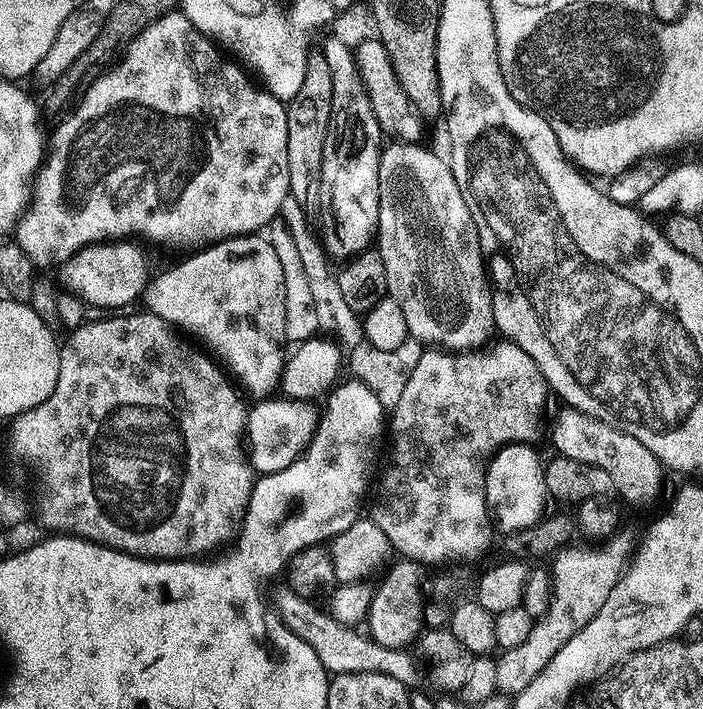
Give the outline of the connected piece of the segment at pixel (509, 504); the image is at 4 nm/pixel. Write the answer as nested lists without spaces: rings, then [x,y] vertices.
[[[531,443],[505,444],[488,461],[486,470],[486,502],[491,519],[501,533],[526,530],[545,515],[544,500],[549,499],[544,485],[544,464]]]

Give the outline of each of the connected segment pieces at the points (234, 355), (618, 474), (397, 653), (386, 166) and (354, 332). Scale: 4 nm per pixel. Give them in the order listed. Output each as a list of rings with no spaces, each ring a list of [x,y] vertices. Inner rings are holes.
[[[260,234],[231,236],[229,240],[217,240],[200,249],[201,252],[186,257],[177,268],[168,269],[157,280],[155,277],[142,297],[143,303],[148,303],[145,304],[147,311],[175,326],[181,333],[189,332],[184,334],[193,341],[201,340],[205,344],[203,347],[221,365],[226,366],[242,388],[244,383],[243,391],[249,397],[271,397],[281,383],[281,372],[286,359],[284,336],[288,332],[288,323],[282,262],[278,262],[270,240]]]
[[[564,406],[561,409],[552,420],[552,444],[559,455],[602,466],[602,470],[610,474],[615,495],[621,501],[629,500],[632,504],[640,504],[643,500],[650,499],[652,492],[659,490],[660,482],[666,475],[665,469],[660,459],[650,450],[646,450],[646,446],[642,446],[638,438],[633,438],[631,434],[626,434],[576,408]]]
[[[281,586],[276,592],[276,600],[274,596],[274,610],[280,615],[280,621],[290,629],[294,634],[298,634],[298,638],[302,638],[302,642],[306,642],[310,646],[310,650],[314,650],[314,654],[318,654],[318,662],[322,662],[322,666],[329,672],[337,676],[353,676],[354,674],[382,674],[390,678],[398,678],[398,682],[409,686],[416,686],[420,680],[420,668],[416,665],[417,657],[411,656],[411,651],[403,648],[391,648],[390,646],[382,646],[378,642],[374,642],[372,637],[363,631],[357,630],[355,627],[343,624],[334,619],[327,610],[319,603],[302,598],[298,594],[294,594],[294,590],[287,586]]]
[[[420,142],[415,144],[385,143],[380,158],[376,162],[376,197],[378,198],[376,236],[378,237],[378,251],[382,254],[382,262],[386,262],[388,296],[398,302],[399,309],[402,310],[403,317],[406,318],[408,335],[411,339],[420,341],[424,346],[441,346],[446,350],[471,350],[487,345],[493,339],[494,329],[496,328],[494,306],[492,305],[492,286],[486,267],[486,257],[480,249],[478,226],[470,214],[470,206],[466,206],[466,198],[462,198],[462,190],[458,190],[458,182],[452,173],[451,163],[443,155],[440,157],[438,153],[431,152],[430,149],[423,148],[422,145],[423,143]]]
[[[293,200],[282,203],[279,207],[279,214],[271,220],[270,224],[276,224],[276,222],[280,222],[284,226],[284,232],[295,239],[295,248],[301,259],[303,274],[308,281],[309,291],[314,294],[314,303],[318,306],[316,313],[320,330],[332,335],[337,343],[349,352],[364,340],[363,321],[343,301],[342,290],[338,287],[336,277],[331,270],[330,272],[328,270],[327,262],[329,261],[325,249],[317,237],[315,240],[307,229],[310,226],[300,204]]]

